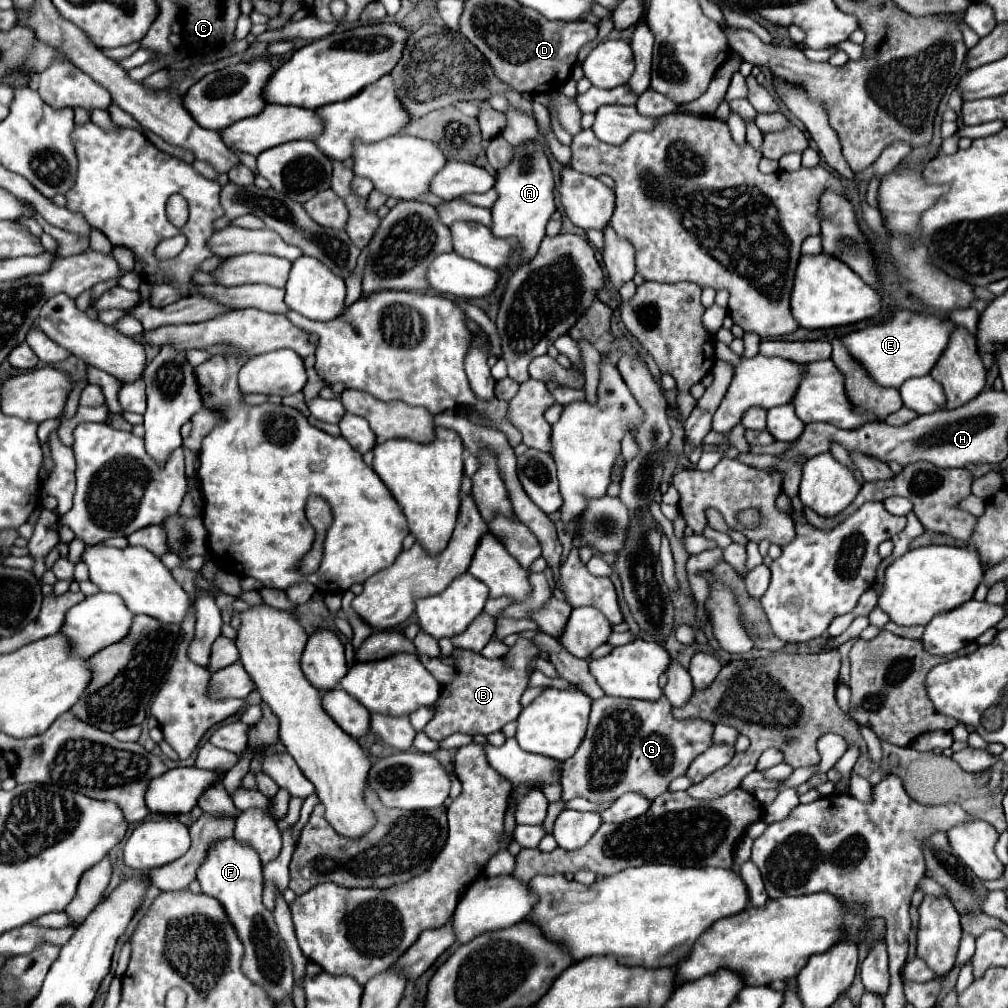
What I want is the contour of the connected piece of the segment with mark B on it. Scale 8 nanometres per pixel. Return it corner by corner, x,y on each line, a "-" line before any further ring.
520,637
510,651
500,659
486,659
474,651
454,649
452,659
456,665
456,673
452,683
438,697
438,703
432,707
434,717
424,727
426,735
434,741
442,741
454,733
466,735
488,735
500,731
506,723
516,721
522,711
520,697
528,687
532,675
532,661
538,657
540,649
532,639

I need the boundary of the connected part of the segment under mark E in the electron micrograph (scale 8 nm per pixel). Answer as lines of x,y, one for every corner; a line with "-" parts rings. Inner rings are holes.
896,311
888,323
870,325
842,337
842,345
848,355
864,367
872,381
880,387
900,387
910,377
928,375
940,353
948,343
948,335
954,329
950,319
938,319
934,315
920,315
910,311

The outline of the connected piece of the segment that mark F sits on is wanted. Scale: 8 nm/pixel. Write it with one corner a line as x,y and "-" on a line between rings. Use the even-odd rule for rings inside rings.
234,837
220,839
218,843
212,843
208,847
206,857
198,867
198,881
202,885
202,893
218,899
226,909
226,913
230,915
230,921
234,923
246,949
242,959
242,971
246,973
246,977
250,977
256,985
260,985
274,999
274,1003
290,997
292,963
284,941
278,937
272,911
268,911
262,905
264,879
258,853
248,843
240,843

